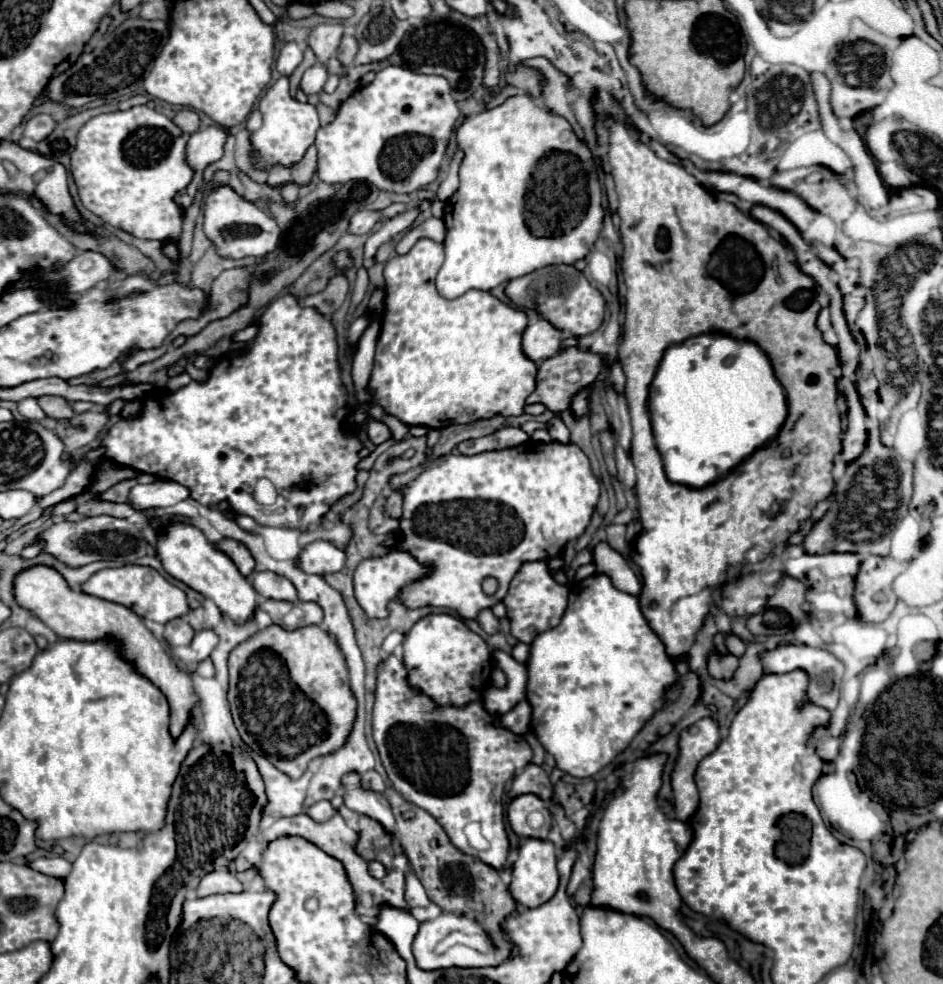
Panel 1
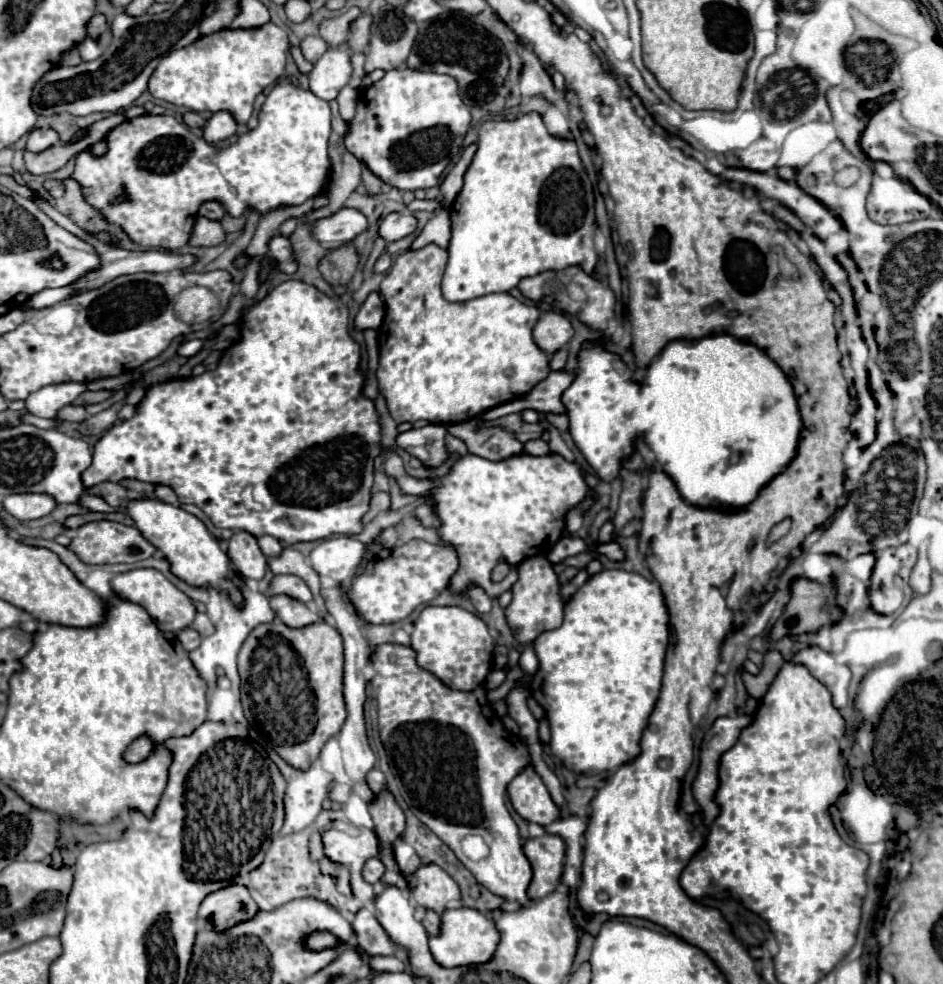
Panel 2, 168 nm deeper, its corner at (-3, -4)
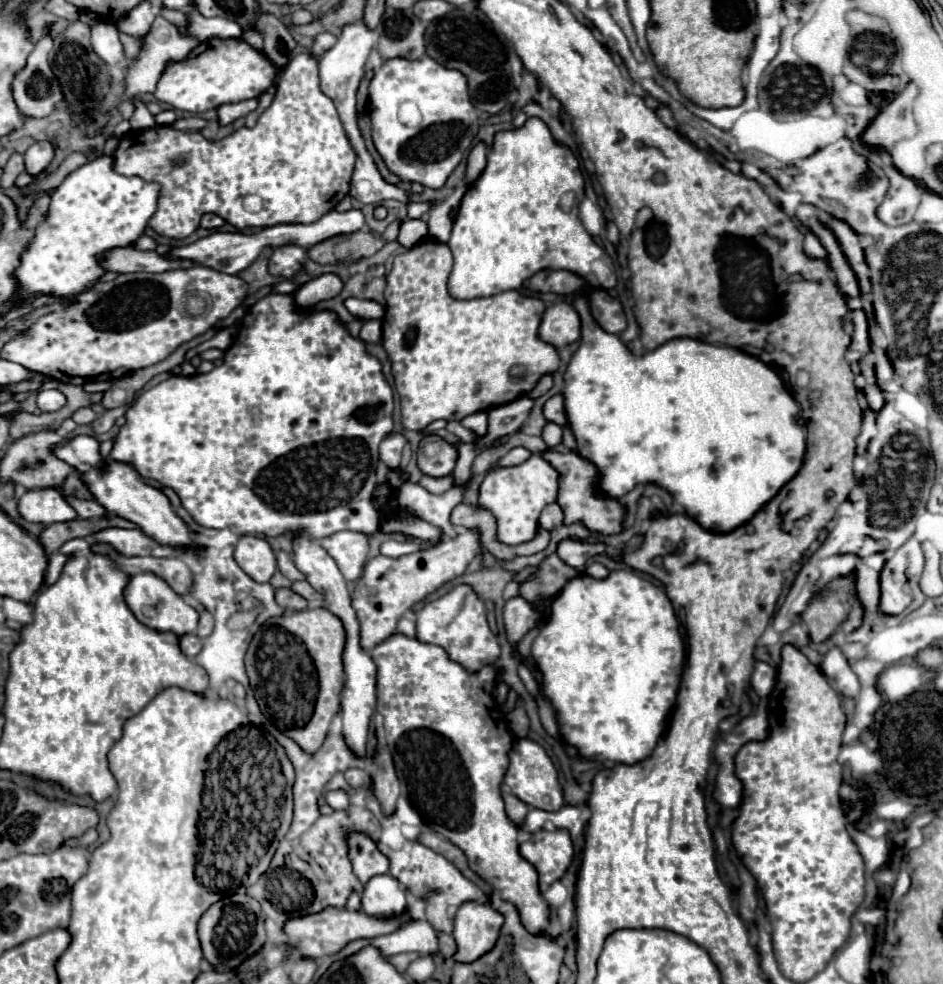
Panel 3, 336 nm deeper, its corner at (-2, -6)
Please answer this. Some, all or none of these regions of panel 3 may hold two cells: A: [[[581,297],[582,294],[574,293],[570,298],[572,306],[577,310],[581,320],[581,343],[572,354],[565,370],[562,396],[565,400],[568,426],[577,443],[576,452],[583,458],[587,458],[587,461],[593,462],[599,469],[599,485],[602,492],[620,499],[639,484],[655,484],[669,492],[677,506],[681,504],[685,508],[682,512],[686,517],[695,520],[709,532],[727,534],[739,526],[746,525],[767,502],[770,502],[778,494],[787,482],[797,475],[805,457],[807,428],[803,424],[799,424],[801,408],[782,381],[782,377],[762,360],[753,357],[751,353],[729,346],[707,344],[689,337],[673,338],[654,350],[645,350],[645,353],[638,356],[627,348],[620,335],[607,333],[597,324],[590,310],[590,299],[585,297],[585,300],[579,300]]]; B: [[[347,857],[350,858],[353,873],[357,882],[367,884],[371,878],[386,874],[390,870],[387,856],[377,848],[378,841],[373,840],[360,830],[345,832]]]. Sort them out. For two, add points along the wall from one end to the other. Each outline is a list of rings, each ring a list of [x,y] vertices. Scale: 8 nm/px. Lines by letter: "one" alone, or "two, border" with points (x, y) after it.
A: one
B: one

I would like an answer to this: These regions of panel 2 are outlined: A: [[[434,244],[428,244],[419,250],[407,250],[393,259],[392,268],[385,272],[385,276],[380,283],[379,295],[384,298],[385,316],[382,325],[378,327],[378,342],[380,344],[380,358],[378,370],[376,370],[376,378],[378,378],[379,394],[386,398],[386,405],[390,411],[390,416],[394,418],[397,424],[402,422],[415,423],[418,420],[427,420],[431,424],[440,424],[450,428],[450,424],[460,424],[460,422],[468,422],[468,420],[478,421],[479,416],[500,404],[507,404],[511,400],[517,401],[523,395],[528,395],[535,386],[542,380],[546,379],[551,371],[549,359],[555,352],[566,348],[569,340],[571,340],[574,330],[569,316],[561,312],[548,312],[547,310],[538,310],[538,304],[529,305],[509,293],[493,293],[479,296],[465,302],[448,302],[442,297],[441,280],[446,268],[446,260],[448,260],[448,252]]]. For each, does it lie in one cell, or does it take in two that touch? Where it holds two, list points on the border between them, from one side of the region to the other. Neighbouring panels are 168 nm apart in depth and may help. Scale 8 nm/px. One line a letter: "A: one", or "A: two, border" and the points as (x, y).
A: two, border (542, 311), (533, 325), (532, 338), (549, 357)

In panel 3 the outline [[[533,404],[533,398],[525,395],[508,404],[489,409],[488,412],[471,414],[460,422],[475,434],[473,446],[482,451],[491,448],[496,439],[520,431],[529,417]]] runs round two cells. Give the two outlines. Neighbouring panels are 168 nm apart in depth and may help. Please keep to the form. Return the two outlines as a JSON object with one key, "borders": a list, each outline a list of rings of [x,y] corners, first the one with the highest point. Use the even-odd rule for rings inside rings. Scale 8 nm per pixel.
{"borders":[[[[529,396],[517,397],[513,402],[489,409],[488,413],[488,431],[482,437],[476,437],[473,446],[477,450],[491,448],[496,439],[510,436],[514,432],[520,431],[520,428],[527,421],[531,412],[534,400]]],[[[486,411],[471,414],[460,421],[467,430],[470,430],[476,437],[482,437],[488,431],[488,413]]]]}

